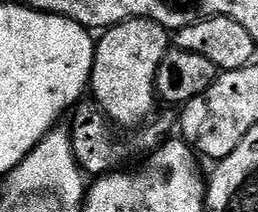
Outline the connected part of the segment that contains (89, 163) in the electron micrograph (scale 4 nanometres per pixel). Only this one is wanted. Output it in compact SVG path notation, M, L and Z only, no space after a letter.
M81 99L76 102L71 110L72 125L67 126L68 138L72 141L72 150L74 151L74 159L77 165L89 178L95 179L103 177L106 173L115 173L121 168L120 165L128 156L131 155L132 149L136 153L147 155L153 149L157 149L169 140L174 133L174 121L168 117L157 116L155 119L149 120L143 127L137 128L131 134L129 141L123 141L119 137L121 134L117 132L108 116L101 111L99 105L92 99Z

